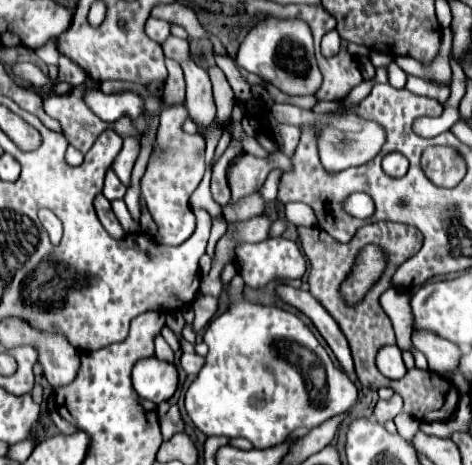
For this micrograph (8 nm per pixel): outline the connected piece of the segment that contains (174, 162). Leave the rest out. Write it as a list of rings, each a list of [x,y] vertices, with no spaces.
[[[169,105],[163,111],[157,147],[149,157],[147,169],[141,179],[141,194],[147,201],[155,223],[159,225],[159,237],[171,237],[171,245],[181,245],[195,231],[195,215],[189,207],[189,197],[201,183],[205,173],[205,137],[200,134],[187,134],[181,131],[187,119],[185,105]]]

